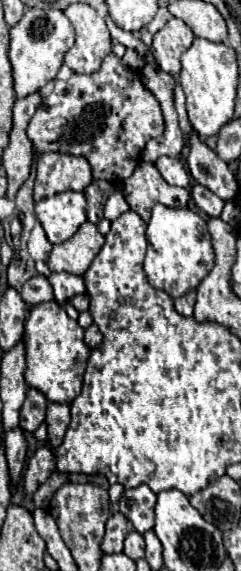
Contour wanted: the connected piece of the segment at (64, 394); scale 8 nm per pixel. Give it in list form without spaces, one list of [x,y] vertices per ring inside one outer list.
[[[42,302],[32,308],[26,320],[26,382],[30,388],[40,390],[50,402],[68,404],[82,390],[82,376],[90,356],[90,348],[84,344],[84,330],[72,320],[64,306],[58,302]]]

